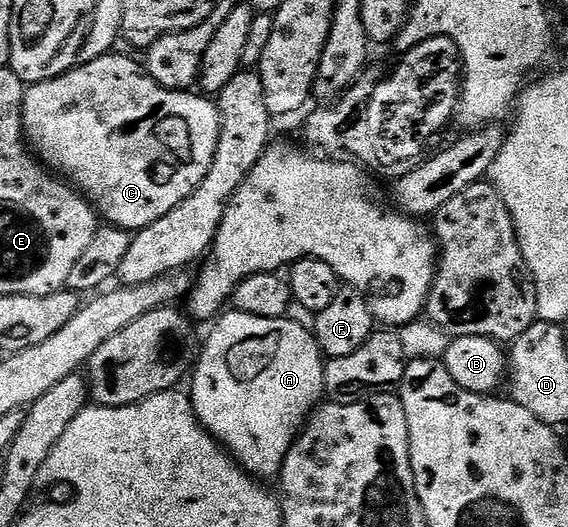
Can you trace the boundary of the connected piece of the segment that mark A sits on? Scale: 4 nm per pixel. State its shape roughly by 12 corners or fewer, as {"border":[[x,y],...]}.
{"border":[[291,318],[215,319],[190,374],[196,418],[275,479],[324,363]]}

